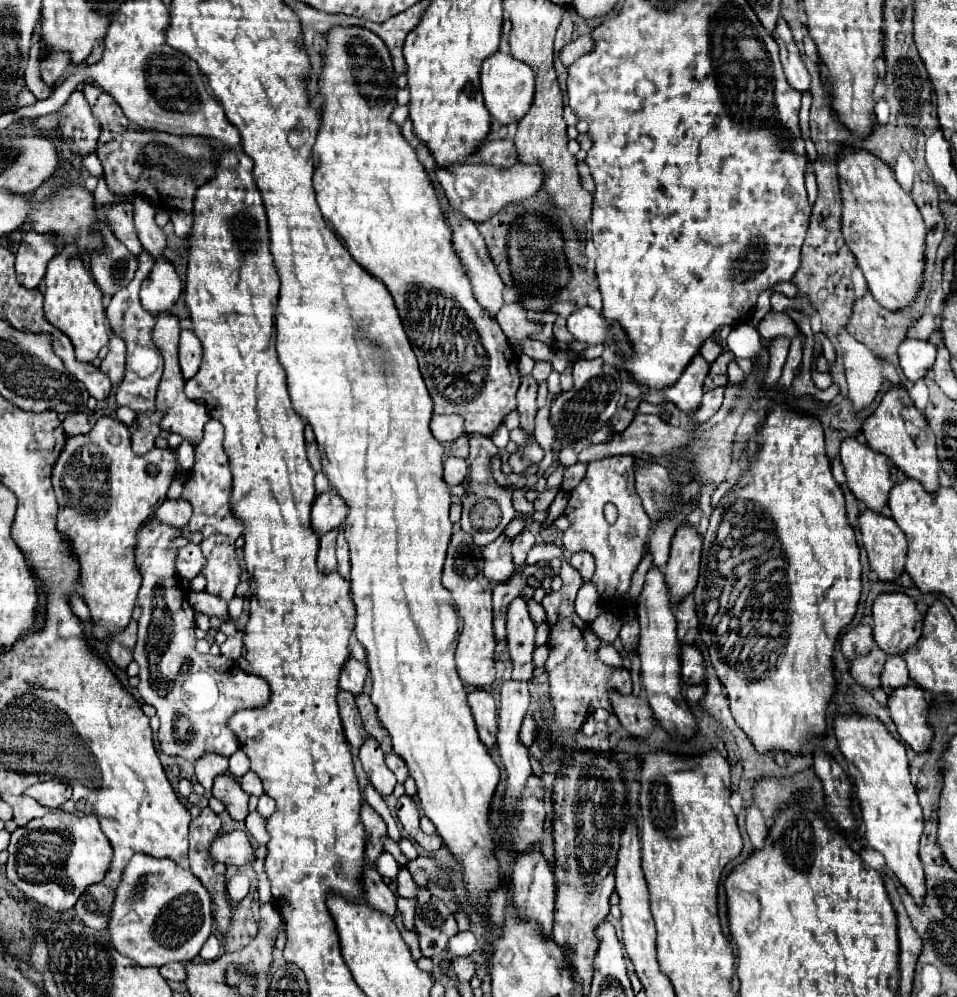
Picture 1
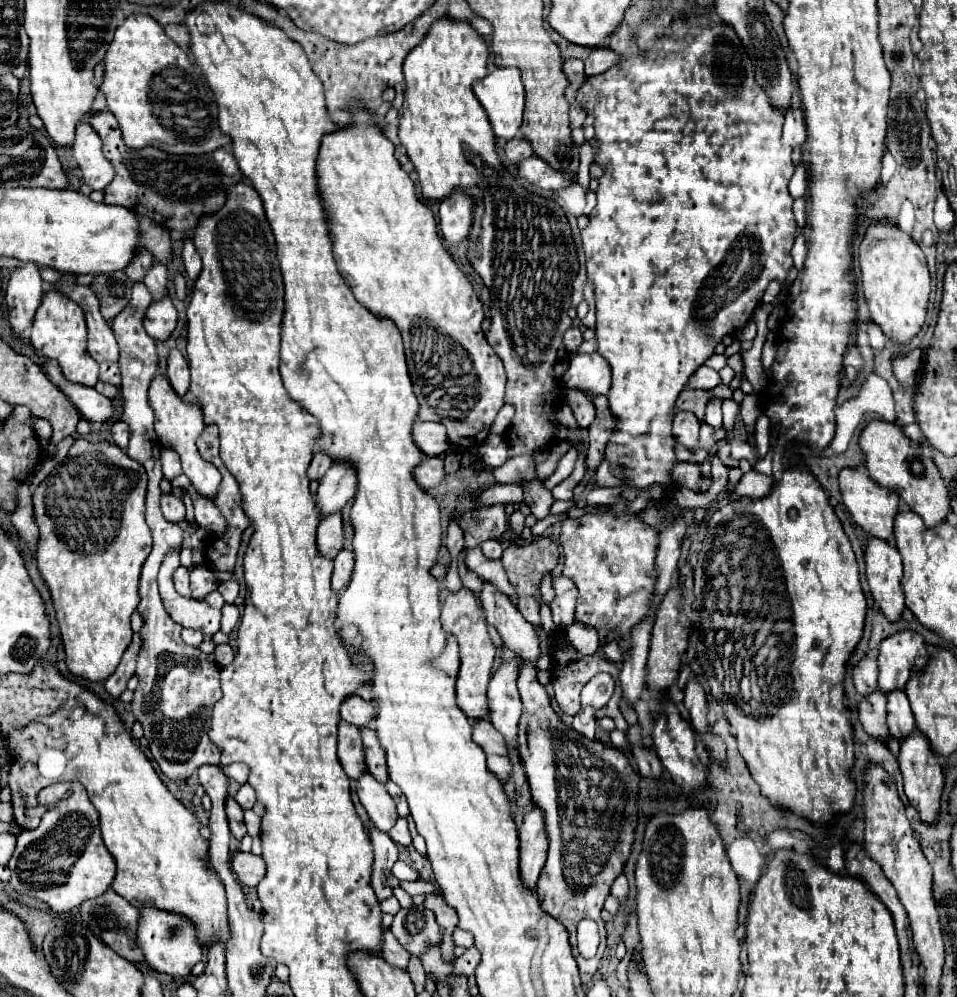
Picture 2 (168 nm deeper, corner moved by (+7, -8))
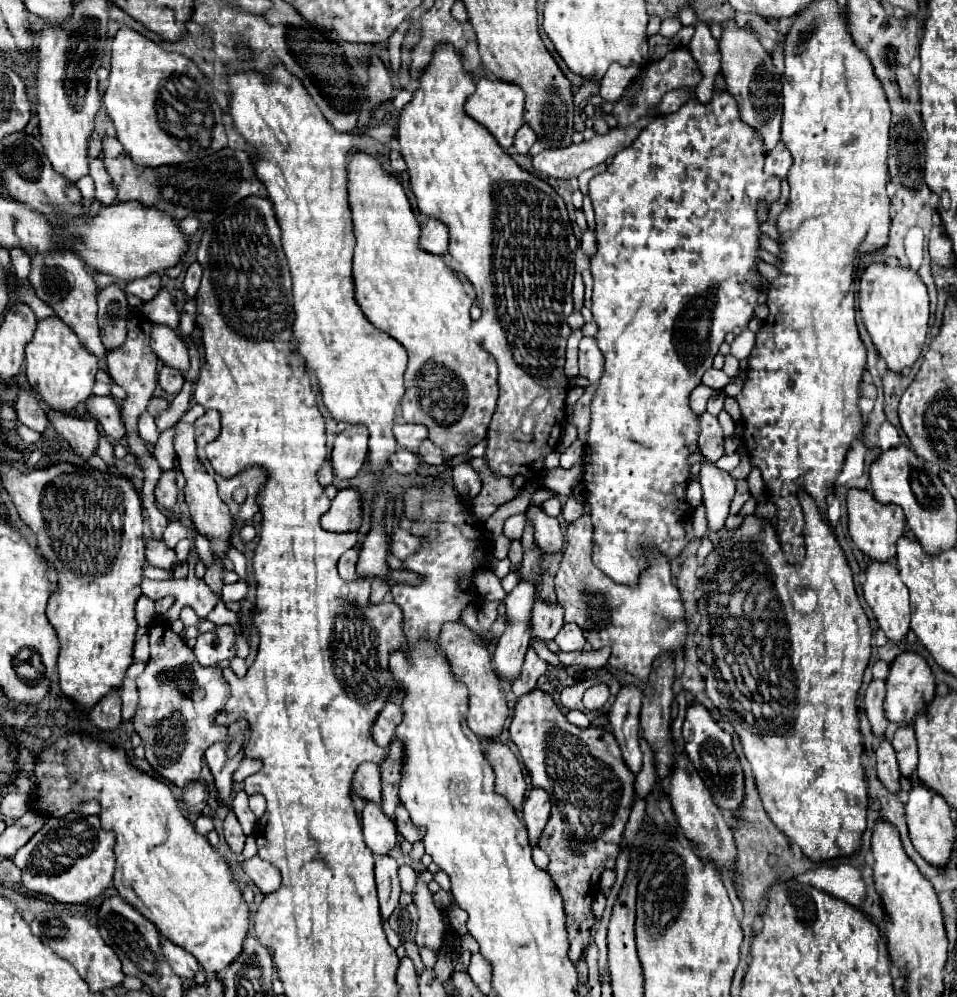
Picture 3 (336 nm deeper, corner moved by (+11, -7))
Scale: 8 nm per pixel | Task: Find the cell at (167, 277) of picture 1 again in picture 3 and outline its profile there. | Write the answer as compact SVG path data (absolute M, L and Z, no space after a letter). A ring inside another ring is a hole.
M153 324L151 332L151 348L153 352L169 366L179 368L181 372L189 368L189 356L187 346L181 342L181 338L165 324Z

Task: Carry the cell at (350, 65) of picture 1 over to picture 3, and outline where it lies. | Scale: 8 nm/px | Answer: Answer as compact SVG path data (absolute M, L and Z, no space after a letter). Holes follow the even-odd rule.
M361 150L349 152L349 208L353 218L355 234L355 256L353 256L353 286L355 298L367 320L393 336L409 354L409 366L405 370L405 396L401 402L403 420L419 422L429 428L429 440L437 444L447 458L467 454L469 448L479 444L487 436L491 416L499 398L497 388L497 362L481 348L481 344L467 340L471 334L471 298L465 294L455 272L445 266L441 256L425 252L419 246L421 226L411 210L405 190L397 176L383 170L381 162ZM433 364L445 364L447 370L431 370Z

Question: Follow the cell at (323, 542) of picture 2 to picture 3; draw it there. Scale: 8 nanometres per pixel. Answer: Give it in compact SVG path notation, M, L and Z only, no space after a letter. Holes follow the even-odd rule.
M343 488L331 500L331 508L321 516L321 526L333 534L345 534L361 524L361 504L357 488Z

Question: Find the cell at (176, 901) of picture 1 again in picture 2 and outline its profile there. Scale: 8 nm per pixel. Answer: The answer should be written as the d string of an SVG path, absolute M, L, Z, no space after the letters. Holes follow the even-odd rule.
M145 903L141 909L137 943L143 949L153 971L169 973L173 977L187 977L191 973L191 969L195 967L195 963L201 961L201 945L197 943L193 925L187 919L183 919L175 913L161 911L149 903Z

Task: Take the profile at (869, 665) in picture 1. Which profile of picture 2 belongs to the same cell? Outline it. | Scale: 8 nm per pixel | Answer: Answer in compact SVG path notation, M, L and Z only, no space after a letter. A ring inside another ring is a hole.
M877 689L873 695L863 697L859 701L859 719L861 719L863 729L867 731L869 737L887 745L889 727L885 721L885 705L887 705L885 695Z

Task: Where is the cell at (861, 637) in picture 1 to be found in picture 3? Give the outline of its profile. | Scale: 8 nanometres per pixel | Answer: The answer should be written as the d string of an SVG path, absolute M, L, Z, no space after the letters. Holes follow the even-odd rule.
M873 678L865 690L863 706L873 726L873 732L877 736L885 736L885 728L887 728L887 720L883 714L883 696L885 696L885 682L879 678Z

